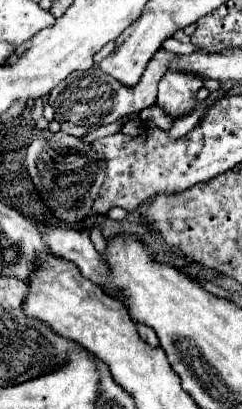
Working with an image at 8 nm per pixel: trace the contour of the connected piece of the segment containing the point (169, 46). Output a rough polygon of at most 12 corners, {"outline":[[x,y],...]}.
{"outline":[[173,37],[162,47],[174,54],[189,55],[199,50],[191,42],[181,43]]}

